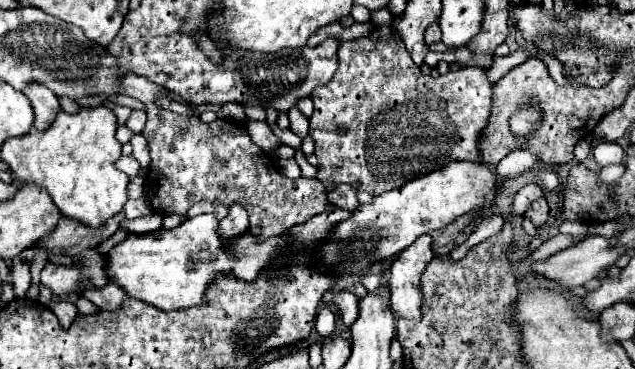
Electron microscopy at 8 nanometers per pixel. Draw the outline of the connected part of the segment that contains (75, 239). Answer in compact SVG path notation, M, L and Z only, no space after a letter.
M124 213L110 217L102 225L102 229L92 229L78 221L70 221L66 217L60 219L58 227L40 243L52 255L78 255L84 249L94 249L98 243L110 239L124 219Z

